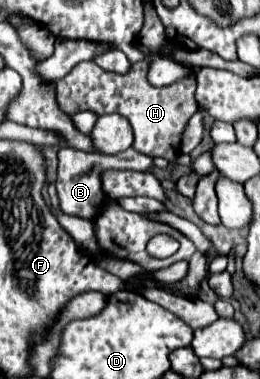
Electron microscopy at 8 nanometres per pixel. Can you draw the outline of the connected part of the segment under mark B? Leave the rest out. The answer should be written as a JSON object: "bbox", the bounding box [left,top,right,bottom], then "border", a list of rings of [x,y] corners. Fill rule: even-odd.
{"bbox":[58,147,152,221],"border":[[[132,147],[118,153],[118,155],[94,155],[78,149],[60,149],[58,151],[58,199],[60,199],[60,211],[66,215],[82,217],[86,221],[94,221],[98,213],[102,211],[102,203],[106,201],[106,193],[102,189],[102,173],[108,169],[134,169],[134,171],[146,171],[152,165],[152,157],[142,155],[134,151]]]}

